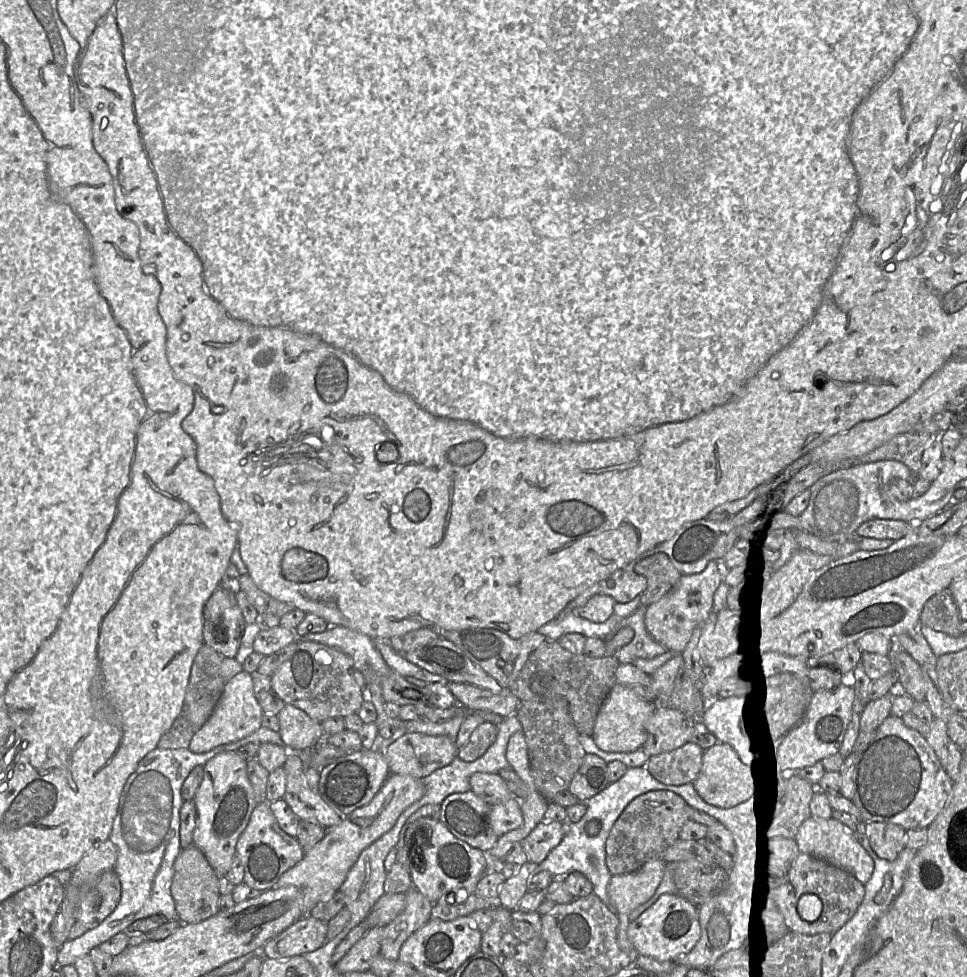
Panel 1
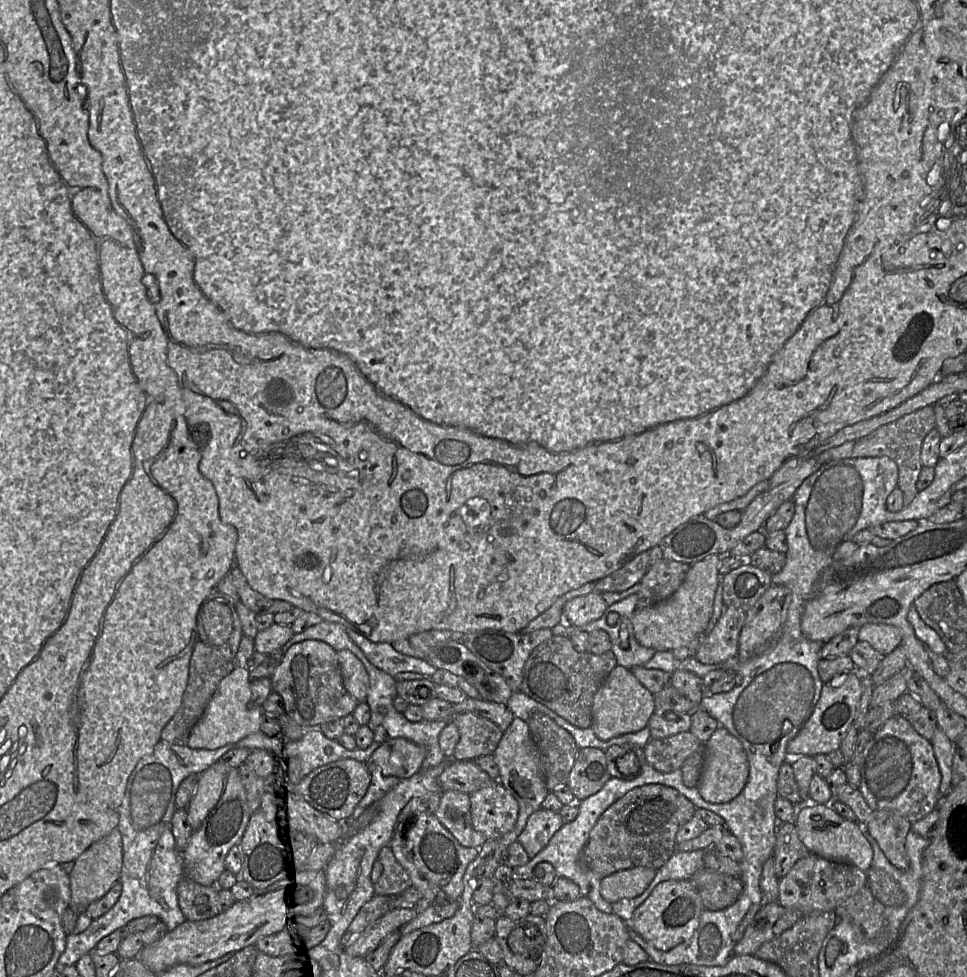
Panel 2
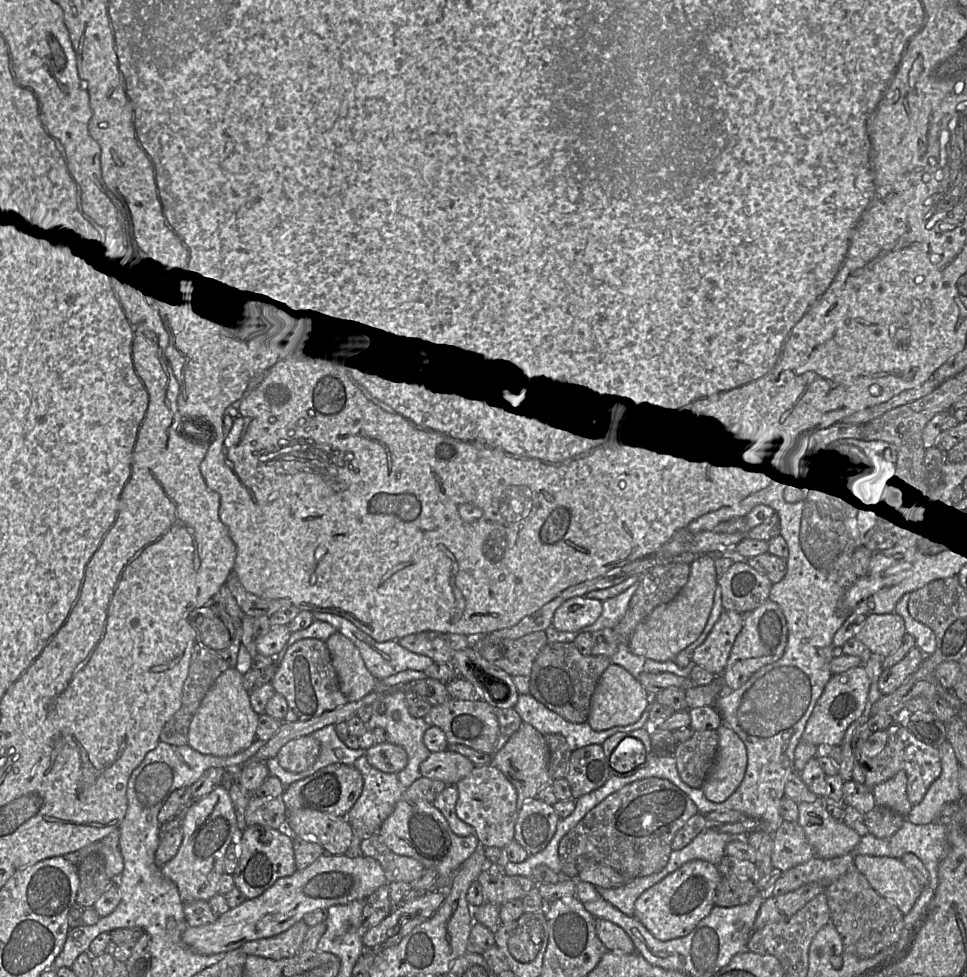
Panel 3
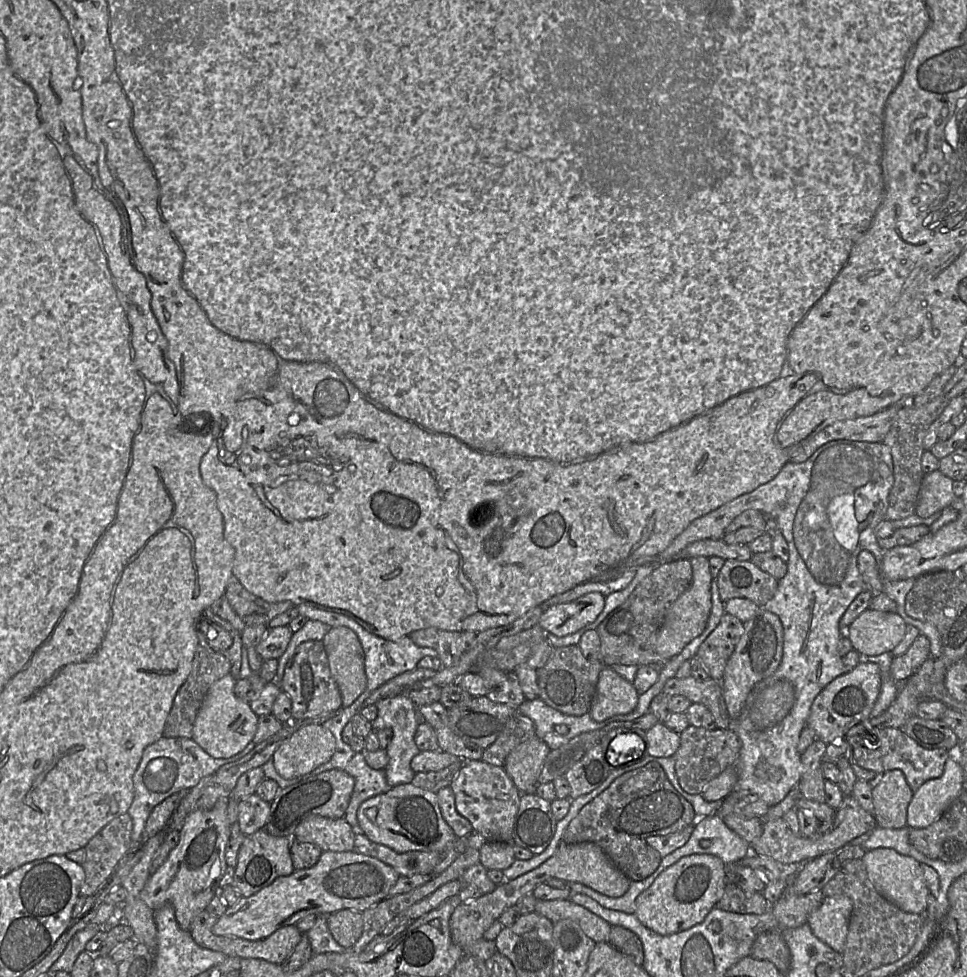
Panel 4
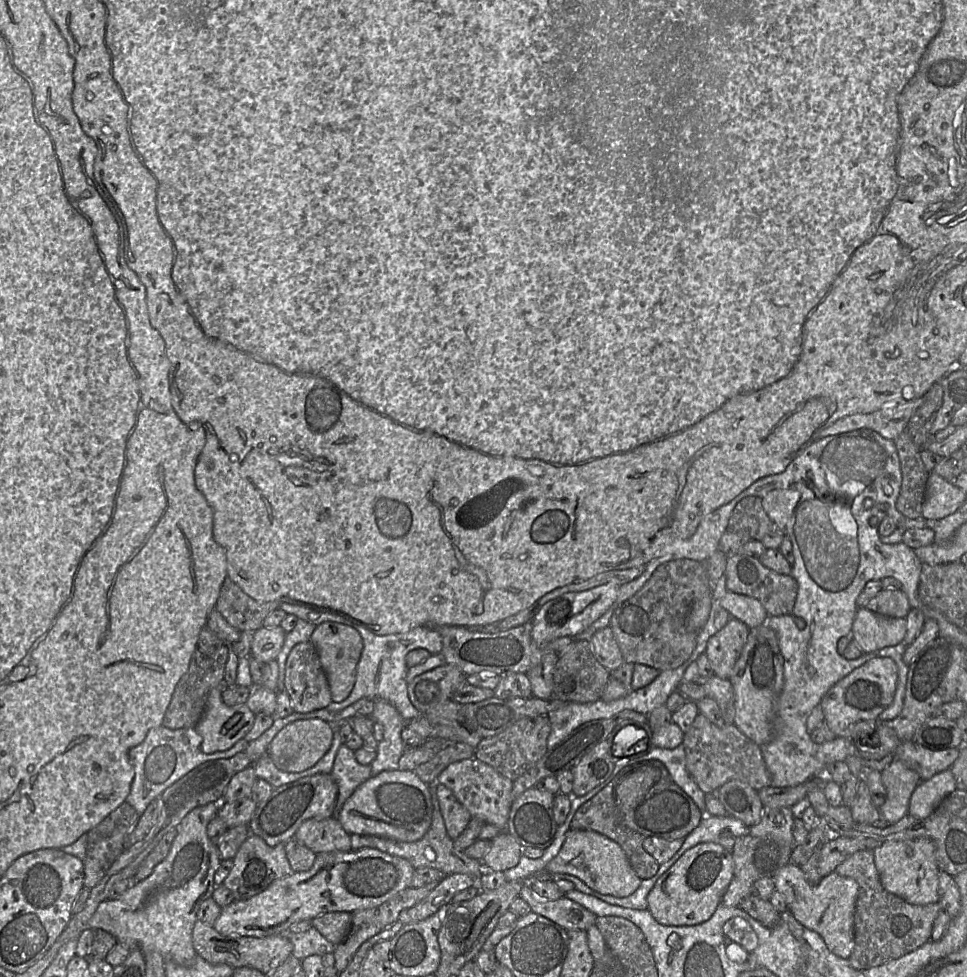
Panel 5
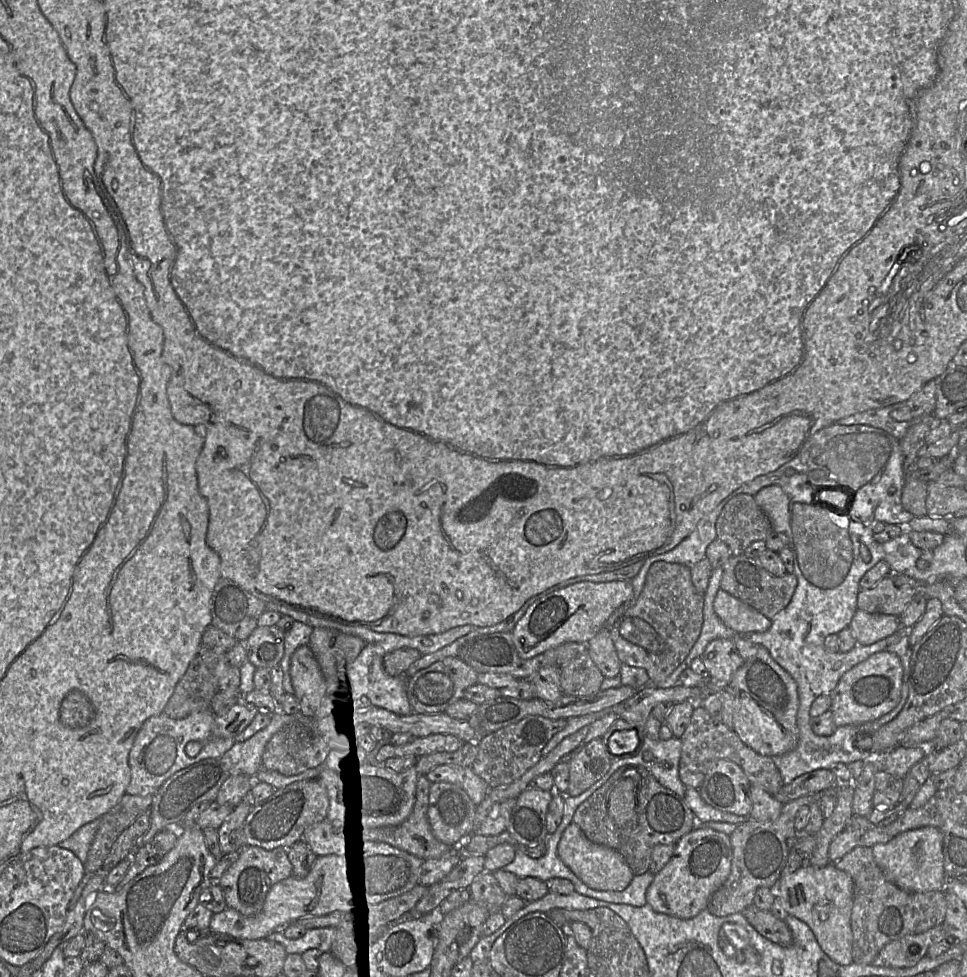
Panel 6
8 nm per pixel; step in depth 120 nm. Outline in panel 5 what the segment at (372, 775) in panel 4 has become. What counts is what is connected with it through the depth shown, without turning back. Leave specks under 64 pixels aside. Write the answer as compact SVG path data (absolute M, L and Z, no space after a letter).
M341 744L330 775L338 786L336 802L336 811L338 812L354 791L372 777L372 772L370 765L358 763L354 751L350 750L346 744Z

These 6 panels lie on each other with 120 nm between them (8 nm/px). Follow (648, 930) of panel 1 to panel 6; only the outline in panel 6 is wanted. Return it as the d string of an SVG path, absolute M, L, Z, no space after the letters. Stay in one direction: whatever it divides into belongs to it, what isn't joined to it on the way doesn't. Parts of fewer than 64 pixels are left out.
M697 824L676 844L673 855L664 868L655 875L646 892L646 902L656 912L681 919L695 917L707 909L712 894L730 874L732 846L730 836Z

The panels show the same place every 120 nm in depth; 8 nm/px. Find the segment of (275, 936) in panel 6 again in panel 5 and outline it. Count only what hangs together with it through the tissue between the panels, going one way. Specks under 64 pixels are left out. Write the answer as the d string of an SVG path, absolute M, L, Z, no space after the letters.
M314 927L302 933L281 932L279 934L292 942L292 955L301 961L310 955L324 956L333 953L336 947Z

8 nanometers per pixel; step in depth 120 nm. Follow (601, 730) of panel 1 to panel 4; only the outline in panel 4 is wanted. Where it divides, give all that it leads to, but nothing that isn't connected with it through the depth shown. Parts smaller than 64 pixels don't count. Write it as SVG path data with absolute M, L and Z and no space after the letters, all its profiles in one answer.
M609 666L600 671L589 714L596 722L616 715L628 714L635 709L639 694L633 683L627 681Z

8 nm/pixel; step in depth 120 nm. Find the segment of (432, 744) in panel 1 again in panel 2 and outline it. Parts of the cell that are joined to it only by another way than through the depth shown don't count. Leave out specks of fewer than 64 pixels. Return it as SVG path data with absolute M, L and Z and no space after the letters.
M389 738L371 756L383 774L407 779L417 774L423 765L426 750L405 738Z

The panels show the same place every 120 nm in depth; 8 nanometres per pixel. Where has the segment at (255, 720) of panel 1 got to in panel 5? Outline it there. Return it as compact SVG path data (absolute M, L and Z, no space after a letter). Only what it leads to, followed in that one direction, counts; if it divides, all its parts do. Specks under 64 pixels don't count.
M224 686L209 692L203 715L194 727L202 737L200 750L205 754L228 750L244 738L255 721L256 715L246 703L227 706L223 702Z

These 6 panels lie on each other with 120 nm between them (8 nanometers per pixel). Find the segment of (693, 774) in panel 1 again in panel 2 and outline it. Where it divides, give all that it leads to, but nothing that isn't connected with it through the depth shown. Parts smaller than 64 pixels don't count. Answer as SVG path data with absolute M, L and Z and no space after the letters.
M690 731L663 739L651 738L644 748L646 762L655 770L670 773L681 768L684 761L703 744Z

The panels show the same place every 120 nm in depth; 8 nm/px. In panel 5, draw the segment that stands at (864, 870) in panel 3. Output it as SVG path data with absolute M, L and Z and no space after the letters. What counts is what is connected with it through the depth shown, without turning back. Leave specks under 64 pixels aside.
M929 838L905 841L884 841L874 850L874 863L884 888L910 904L924 906L938 903L939 872L936 847Z

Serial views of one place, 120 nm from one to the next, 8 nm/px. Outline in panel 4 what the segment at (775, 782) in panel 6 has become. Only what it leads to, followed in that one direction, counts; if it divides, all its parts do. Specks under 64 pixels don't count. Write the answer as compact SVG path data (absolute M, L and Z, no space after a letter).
M689 725L680 733L680 745L673 755L676 776L682 789L692 795L702 795L712 779L728 767L737 767L740 748L740 740L731 729L706 730Z

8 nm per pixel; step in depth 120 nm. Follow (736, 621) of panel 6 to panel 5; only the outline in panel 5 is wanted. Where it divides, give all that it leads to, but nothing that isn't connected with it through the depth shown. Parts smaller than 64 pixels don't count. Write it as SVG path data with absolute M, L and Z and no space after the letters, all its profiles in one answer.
M727 591L721 605L731 618L742 621L750 630L767 623L769 618L763 605L757 599L746 595Z

